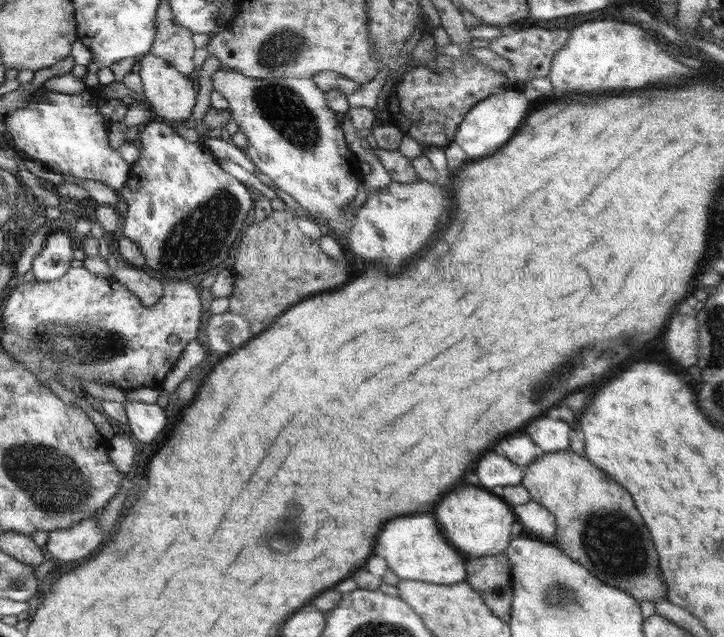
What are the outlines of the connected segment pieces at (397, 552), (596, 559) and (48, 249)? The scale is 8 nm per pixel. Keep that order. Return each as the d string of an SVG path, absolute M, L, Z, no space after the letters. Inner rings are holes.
M418 514L418 516L404 516L394 518L386 528L382 528L382 536L378 536L378 556L386 561L390 571L393 571L401 580L417 581L438 585L456 585L467 580L467 569L464 568L464 558L446 542L434 516Z
M572 449L543 453L523 467L522 472L522 483L534 502L548 509L557 520L555 542L560 549L585 565L593 576L625 590L639 602L649 600L656 604L666 599L668 588L658 568L658 554L626 488Z
M58 230L45 236L42 250L33 259L32 272L40 282L52 282L61 279L72 262L72 240L70 236Z

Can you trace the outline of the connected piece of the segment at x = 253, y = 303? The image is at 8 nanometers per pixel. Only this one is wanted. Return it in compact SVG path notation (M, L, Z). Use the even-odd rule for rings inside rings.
M290 209L272 210L266 219L257 224L253 222L246 229L235 250L235 263L231 269L234 286L228 297L228 311L250 323L253 337L272 326L284 311L298 305L300 300L344 286L348 280L345 266L326 256L316 240L302 234L298 229L298 218Z

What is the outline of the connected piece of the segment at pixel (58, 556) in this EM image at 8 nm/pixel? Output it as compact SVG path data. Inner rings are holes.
M98 517L87 519L82 523L79 523L72 528L60 528L60 530L53 530L48 534L46 548L48 554L52 556L52 559L56 559L59 562L74 562L74 560L84 560L84 558L90 558L90 554L94 554L94 550L102 544L103 533L98 530L98 527L102 527L98 523Z

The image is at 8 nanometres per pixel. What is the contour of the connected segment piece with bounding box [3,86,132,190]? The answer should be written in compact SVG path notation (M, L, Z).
M42 86L30 97L28 106L16 109L15 112L3 119L6 125L4 139L8 146L25 159L41 162L54 173L59 173L62 176L102 181L105 185L118 190L126 185L128 172L132 172L132 170L130 164L118 156L118 150L110 146L108 126L106 126L108 120L104 120L104 116L98 112L95 98L90 89L86 90L81 96L72 97L68 94L46 91Z

